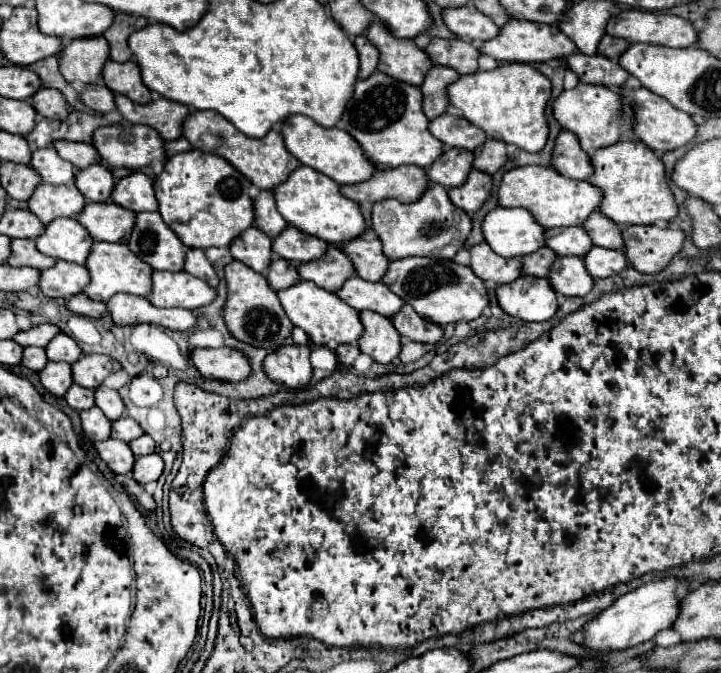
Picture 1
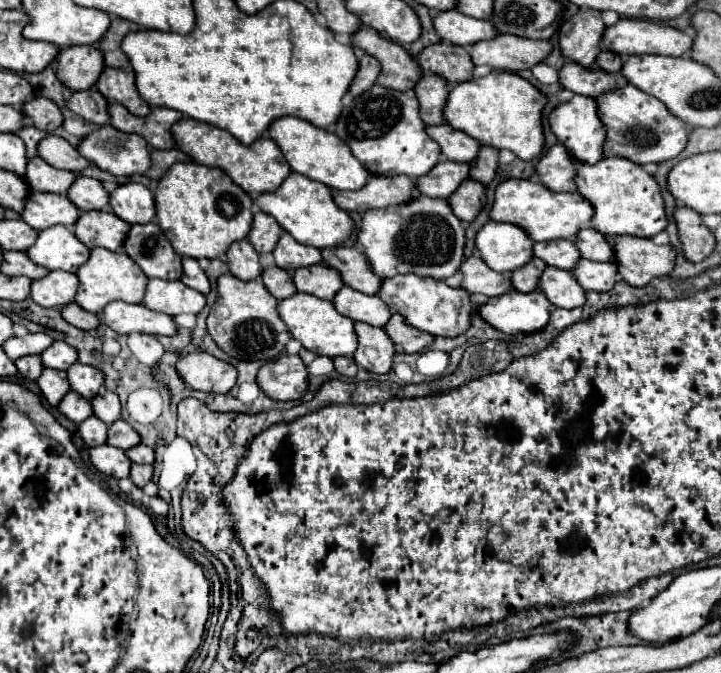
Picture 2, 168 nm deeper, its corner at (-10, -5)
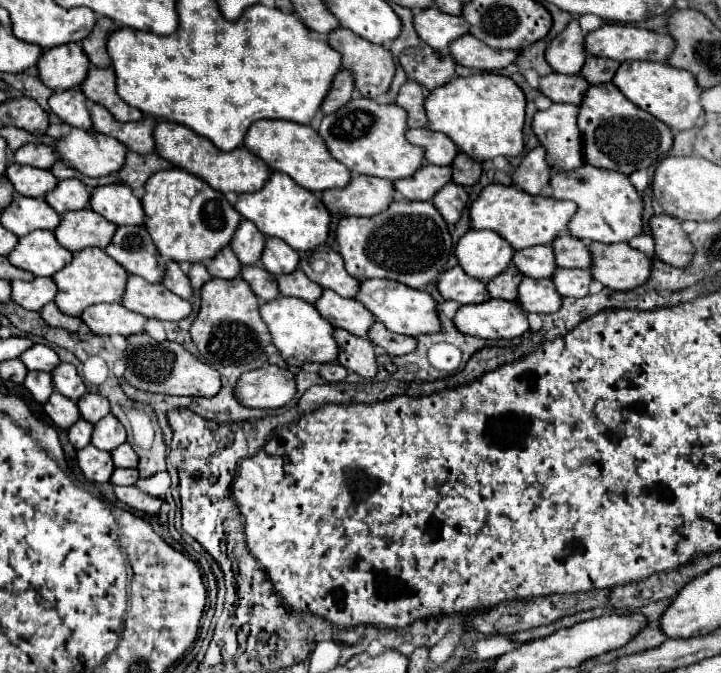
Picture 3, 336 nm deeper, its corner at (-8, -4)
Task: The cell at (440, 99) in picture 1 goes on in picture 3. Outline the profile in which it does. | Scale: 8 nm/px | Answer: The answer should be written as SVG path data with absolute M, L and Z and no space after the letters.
M408 80L400 88L396 104L408 112L408 128L422 128L428 124L428 118L424 114L424 98L426 98L426 90L418 82Z

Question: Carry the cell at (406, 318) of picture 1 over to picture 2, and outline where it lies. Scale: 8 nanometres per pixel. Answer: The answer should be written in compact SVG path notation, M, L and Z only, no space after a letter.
M398 315L390 317L390 321L384 325L384 331L394 345L402 347L404 353L420 353L434 341L432 335L426 335L424 331L414 331L414 327L406 327L406 323L398 319Z

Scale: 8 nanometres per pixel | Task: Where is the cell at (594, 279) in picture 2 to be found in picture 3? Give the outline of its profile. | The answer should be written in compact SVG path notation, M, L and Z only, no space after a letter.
M558 268L554 272L552 280L554 280L556 290L562 296L580 298L580 296L588 294L588 288L590 288L590 282L592 282L592 272L590 270L582 270L582 268L576 268L576 270Z

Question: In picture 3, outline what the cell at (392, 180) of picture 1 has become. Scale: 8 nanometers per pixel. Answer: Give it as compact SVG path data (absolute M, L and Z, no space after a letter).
M352 176L344 188L322 192L322 202L330 214L338 216L374 216L394 202L394 182L374 176Z

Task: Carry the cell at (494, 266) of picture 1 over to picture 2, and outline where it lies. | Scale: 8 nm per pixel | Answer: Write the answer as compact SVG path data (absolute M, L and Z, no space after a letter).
M476 255L464 259L464 263L460 265L460 273L464 275L460 287L466 289L470 295L480 293L486 297L496 297L496 295L508 293L512 289L510 273L490 271L486 267L486 263L482 263L482 259L478 259Z

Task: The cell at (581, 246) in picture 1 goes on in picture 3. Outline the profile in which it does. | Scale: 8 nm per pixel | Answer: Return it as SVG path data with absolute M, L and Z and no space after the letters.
M530 246L518 250L512 258L512 264L530 278L550 278L556 270L556 260L552 254L552 246Z

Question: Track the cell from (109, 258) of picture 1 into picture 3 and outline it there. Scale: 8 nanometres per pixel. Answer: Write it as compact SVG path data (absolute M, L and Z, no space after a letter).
M84 248L74 254L74 260L68 266L64 266L64 270L52 276L52 280L56 280L58 286L54 302L64 314L70 316L80 316L92 304L120 302L120 298L124 296L128 276L130 274L120 264L112 262L112 258L108 258L108 254L104 254L102 248Z

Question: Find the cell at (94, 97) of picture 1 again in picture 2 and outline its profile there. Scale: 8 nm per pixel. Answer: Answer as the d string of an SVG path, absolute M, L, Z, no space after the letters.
M94 87L88 91L76 91L66 101L66 107L72 113L76 113L84 121L96 123L96 125L108 125L106 105L108 105L108 101L102 99L102 95L98 95L98 89L94 89Z

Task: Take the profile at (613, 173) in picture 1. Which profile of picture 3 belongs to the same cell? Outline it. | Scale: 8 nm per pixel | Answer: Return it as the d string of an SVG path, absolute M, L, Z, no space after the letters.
M580 166L572 172L558 172L552 176L552 196L572 200L578 204L578 212L572 216L568 230L572 236L586 242L628 242L644 232L642 194L632 186L626 174L612 170L600 170L596 166Z

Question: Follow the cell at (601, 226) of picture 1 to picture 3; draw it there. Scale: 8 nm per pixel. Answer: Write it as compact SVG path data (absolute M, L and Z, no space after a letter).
M560 234L552 242L556 264L560 268L590 268L592 254L588 254L588 244L580 238L572 238L570 234Z

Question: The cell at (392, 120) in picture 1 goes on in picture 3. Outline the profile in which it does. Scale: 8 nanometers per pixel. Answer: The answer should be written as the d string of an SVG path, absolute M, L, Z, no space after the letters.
M352 98L340 110L332 114L324 114L318 132L326 140L330 154L338 162L346 164L354 174L368 174L368 176L388 178L388 180L400 180L400 178L408 178L416 174L416 170L424 164L424 154L420 154L420 146L412 146L406 140L406 130L408 130L406 122L408 122L408 116L396 104L382 104L372 98Z

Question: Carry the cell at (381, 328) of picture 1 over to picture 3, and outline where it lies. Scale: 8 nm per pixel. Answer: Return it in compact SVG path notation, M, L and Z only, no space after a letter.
M340 328L334 330L334 336L342 350L342 354L338 354L338 362L342 366L364 378L374 378L378 374L376 346L372 346L368 338L356 338L354 334L348 334L346 330Z

